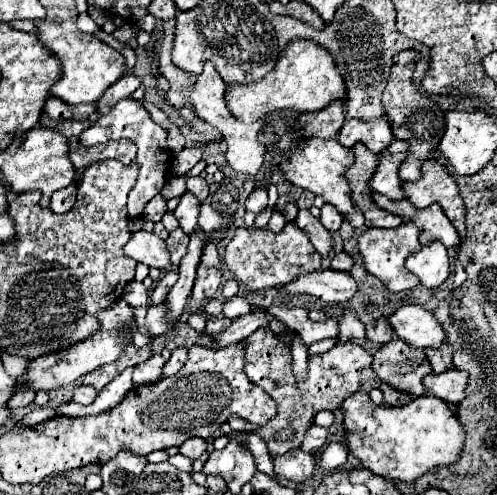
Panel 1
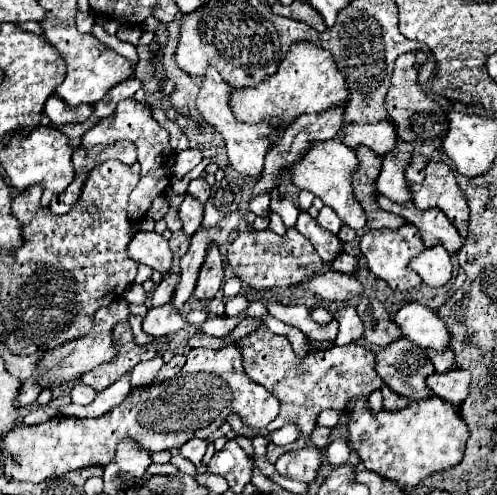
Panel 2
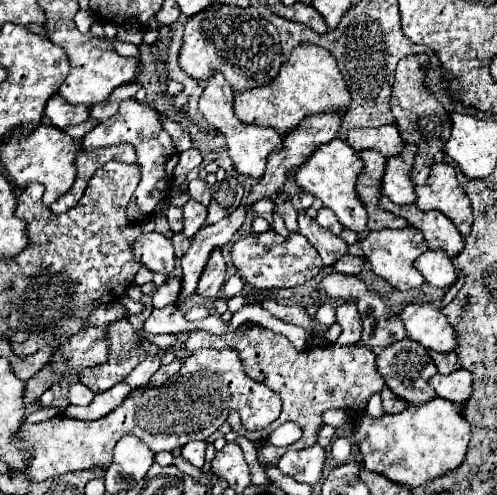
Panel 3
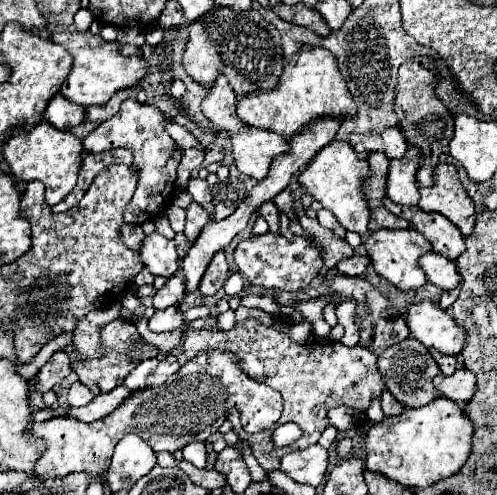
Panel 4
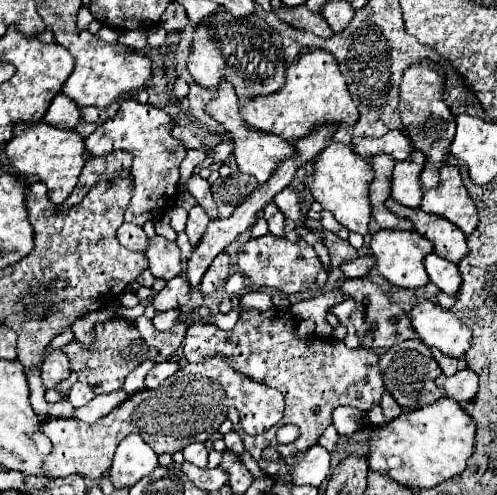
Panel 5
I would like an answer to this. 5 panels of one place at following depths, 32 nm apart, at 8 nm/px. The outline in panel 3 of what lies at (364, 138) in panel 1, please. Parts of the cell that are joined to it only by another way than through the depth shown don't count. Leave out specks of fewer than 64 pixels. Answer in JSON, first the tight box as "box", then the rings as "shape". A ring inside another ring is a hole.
{"box":[346,124,404,158],"shape":[[[384,124],[384,128],[352,128],[346,132],[346,144],[356,152],[362,148],[382,152],[386,158],[400,154],[404,142],[394,124]]]}

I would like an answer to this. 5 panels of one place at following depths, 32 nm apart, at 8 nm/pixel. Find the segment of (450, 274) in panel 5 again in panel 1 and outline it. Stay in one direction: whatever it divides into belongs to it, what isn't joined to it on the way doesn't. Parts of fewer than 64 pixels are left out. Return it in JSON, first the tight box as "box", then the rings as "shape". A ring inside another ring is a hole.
{"box":[406,242,450,288],"shape":[[[432,242],[422,246],[420,252],[414,252],[406,260],[406,268],[418,276],[420,284],[426,288],[440,286],[450,274],[450,260],[444,244]]]}

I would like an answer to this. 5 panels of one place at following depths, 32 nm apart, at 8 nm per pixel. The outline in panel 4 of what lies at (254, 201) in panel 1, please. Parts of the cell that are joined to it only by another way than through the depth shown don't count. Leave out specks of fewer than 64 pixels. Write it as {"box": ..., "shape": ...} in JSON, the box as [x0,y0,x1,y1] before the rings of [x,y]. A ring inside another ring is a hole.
{"box":[258,200,278,232],"shape":[[[268,200],[268,202],[264,202],[260,208],[258,208],[258,214],[268,222],[268,226],[270,226],[270,232],[278,232],[278,208],[276,208],[276,204],[272,202],[272,200]]]}

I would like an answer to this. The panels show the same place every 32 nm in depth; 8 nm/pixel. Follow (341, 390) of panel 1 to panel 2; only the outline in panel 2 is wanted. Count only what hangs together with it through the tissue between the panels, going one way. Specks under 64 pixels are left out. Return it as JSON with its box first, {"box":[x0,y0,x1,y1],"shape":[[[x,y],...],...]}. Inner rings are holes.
{"box":[230,328,382,462],"shape":[[[258,328],[250,336],[236,342],[236,346],[242,350],[244,356],[244,370],[256,384],[268,388],[278,400],[280,400],[280,414],[268,428],[262,428],[256,432],[254,428],[248,428],[246,424],[230,424],[236,434],[242,436],[270,436],[280,426],[292,422],[300,430],[300,438],[292,444],[278,446],[268,444],[268,460],[274,462],[278,456],[304,448],[310,436],[310,430],[316,428],[316,418],[326,408],[344,408],[348,400],[356,396],[368,396],[372,390],[378,390],[382,386],[382,378],[374,370],[374,354],[360,346],[360,344],[346,344],[346,346],[332,346],[326,352],[308,352],[304,366],[298,366],[298,360],[292,352],[292,346],[286,336],[278,336],[270,332],[268,328]]]}

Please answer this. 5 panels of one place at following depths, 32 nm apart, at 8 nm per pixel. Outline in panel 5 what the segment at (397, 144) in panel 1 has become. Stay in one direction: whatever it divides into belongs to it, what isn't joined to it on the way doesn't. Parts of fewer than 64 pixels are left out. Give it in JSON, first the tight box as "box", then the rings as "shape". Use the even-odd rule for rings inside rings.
{"box":[390,150,424,208],"shape":[[[412,150],[408,160],[396,160],[392,180],[390,180],[390,198],[398,204],[416,208],[422,200],[420,186],[420,170],[424,166],[424,154],[420,150]]]}

